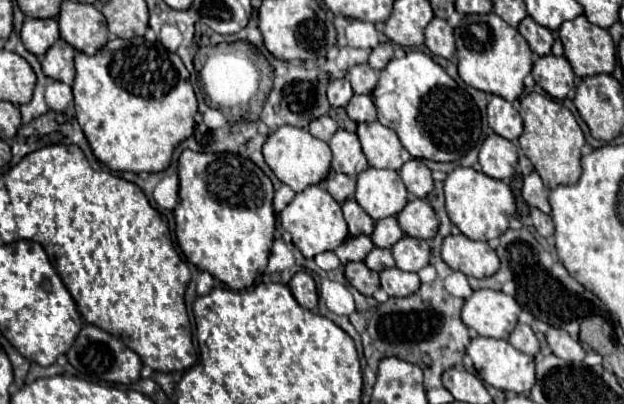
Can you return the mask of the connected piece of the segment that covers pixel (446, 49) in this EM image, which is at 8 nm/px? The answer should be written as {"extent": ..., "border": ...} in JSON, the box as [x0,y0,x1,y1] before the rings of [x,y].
{"extent":[426,17,456,59],"border":[[[434,17],[426,27],[426,47],[440,57],[452,59],[456,53],[454,29],[440,17]]]}

